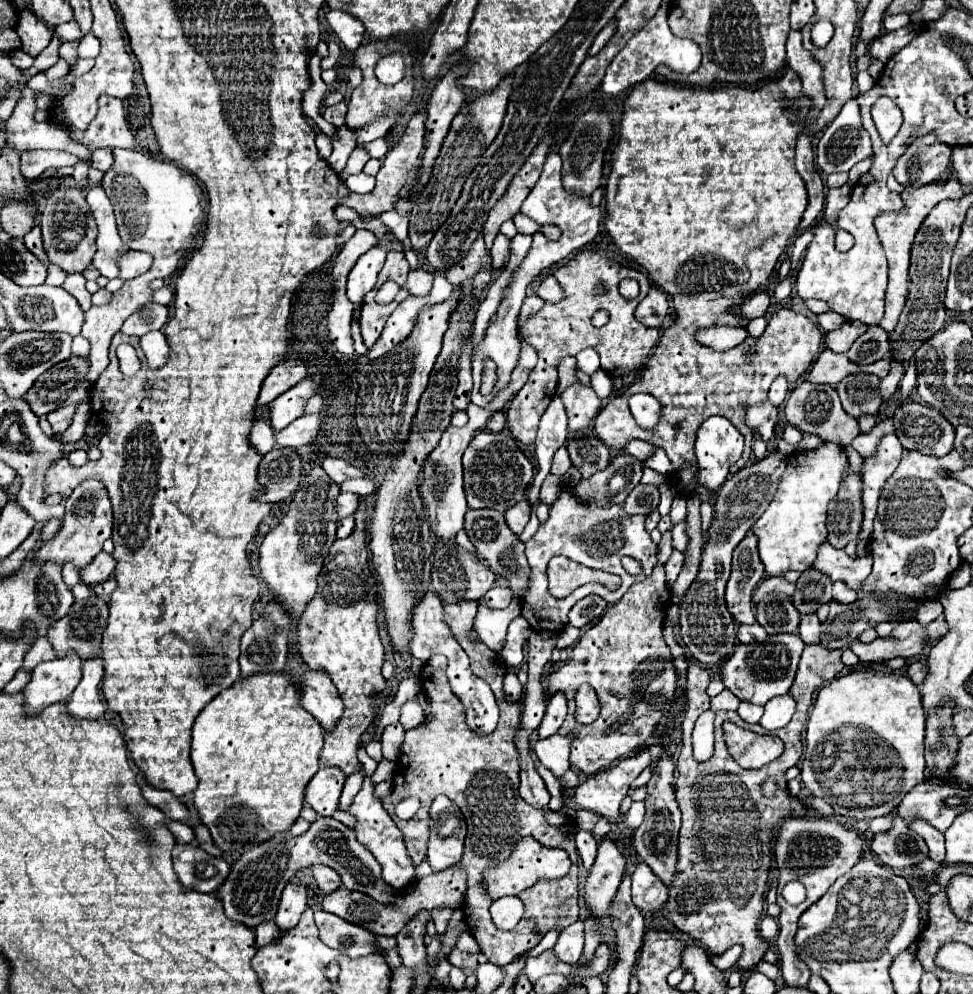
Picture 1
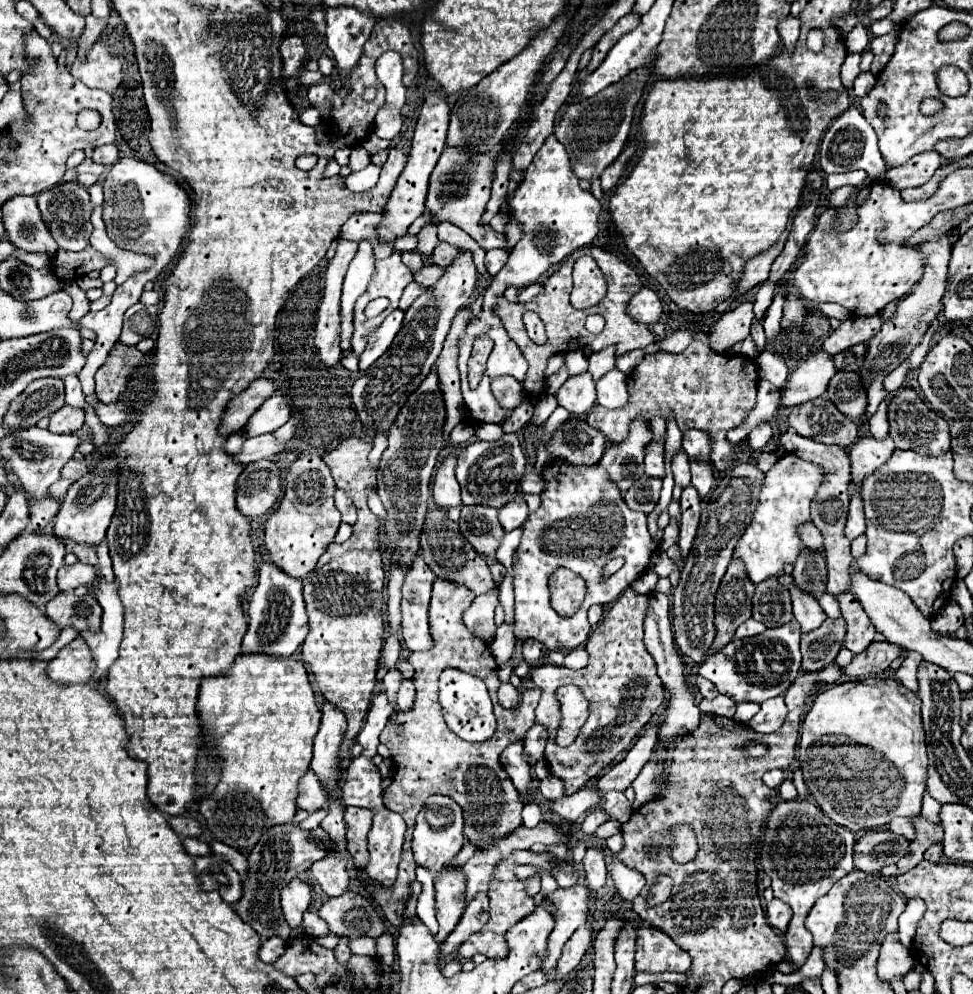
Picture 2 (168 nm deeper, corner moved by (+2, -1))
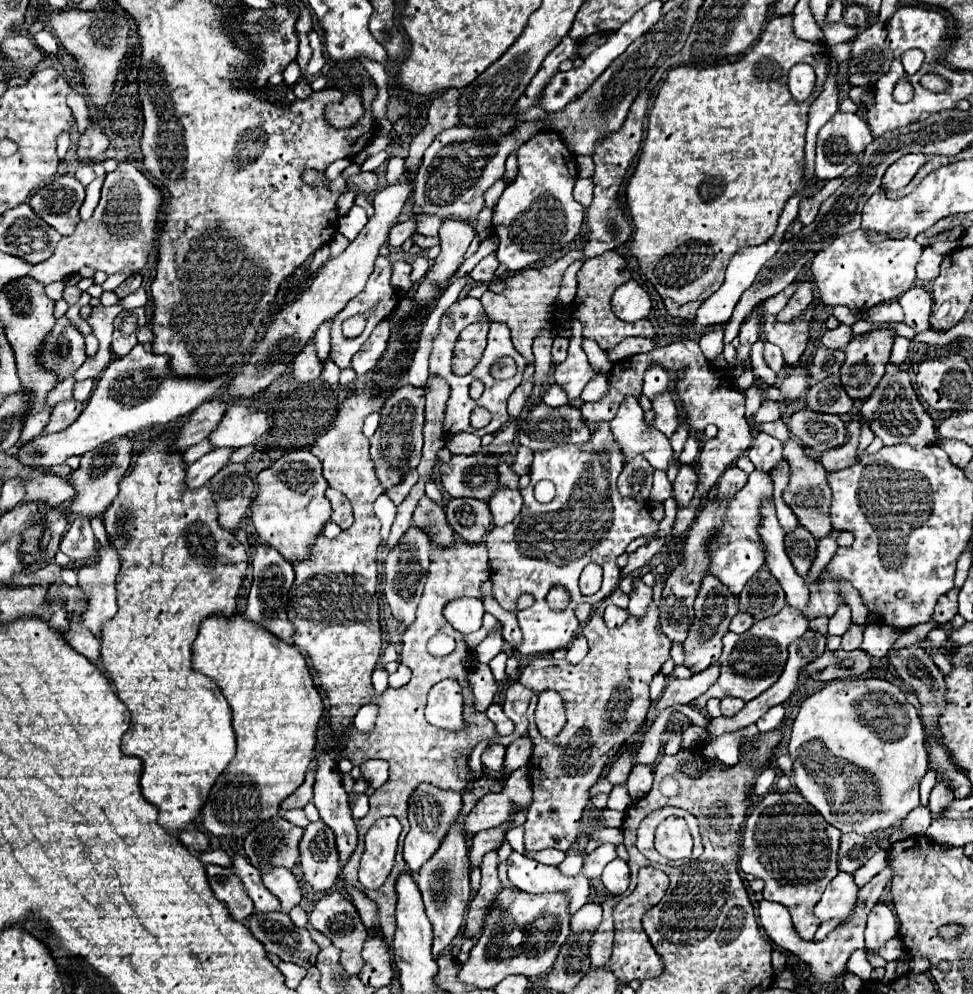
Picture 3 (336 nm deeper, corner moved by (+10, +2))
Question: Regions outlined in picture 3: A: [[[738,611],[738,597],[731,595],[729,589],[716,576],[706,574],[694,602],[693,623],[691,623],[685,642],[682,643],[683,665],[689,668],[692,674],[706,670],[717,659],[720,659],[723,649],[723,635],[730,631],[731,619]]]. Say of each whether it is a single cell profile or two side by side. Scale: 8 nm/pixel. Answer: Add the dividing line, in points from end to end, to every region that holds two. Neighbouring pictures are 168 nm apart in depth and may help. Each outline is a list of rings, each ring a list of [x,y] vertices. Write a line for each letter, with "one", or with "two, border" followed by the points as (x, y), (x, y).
A: one

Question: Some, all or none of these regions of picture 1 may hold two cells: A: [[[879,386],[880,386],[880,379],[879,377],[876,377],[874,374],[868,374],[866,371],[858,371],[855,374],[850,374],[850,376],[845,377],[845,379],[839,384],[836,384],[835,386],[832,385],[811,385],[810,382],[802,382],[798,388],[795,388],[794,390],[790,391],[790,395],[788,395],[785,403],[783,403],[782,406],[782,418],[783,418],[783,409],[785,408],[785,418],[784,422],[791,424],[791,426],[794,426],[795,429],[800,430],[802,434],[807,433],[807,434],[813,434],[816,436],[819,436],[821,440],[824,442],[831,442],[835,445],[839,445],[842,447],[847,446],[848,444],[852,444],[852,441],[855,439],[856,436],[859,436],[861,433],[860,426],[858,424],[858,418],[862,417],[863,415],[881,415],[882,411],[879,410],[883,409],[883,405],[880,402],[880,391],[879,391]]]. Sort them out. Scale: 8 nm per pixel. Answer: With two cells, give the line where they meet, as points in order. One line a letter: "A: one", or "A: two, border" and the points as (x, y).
A: two, border (835, 386), (834, 390), (839, 396), (841, 406), (857, 419)

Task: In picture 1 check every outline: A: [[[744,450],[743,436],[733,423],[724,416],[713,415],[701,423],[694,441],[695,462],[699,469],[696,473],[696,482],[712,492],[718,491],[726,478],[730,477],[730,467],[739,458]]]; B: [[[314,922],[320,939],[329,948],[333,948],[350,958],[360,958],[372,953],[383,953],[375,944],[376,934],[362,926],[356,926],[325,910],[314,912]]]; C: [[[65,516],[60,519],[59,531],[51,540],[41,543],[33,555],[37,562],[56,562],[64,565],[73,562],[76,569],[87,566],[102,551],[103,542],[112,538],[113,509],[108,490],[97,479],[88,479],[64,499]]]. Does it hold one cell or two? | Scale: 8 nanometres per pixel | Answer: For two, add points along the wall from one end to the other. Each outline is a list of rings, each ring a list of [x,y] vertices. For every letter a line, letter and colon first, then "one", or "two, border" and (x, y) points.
A: one
B: one
C: one

